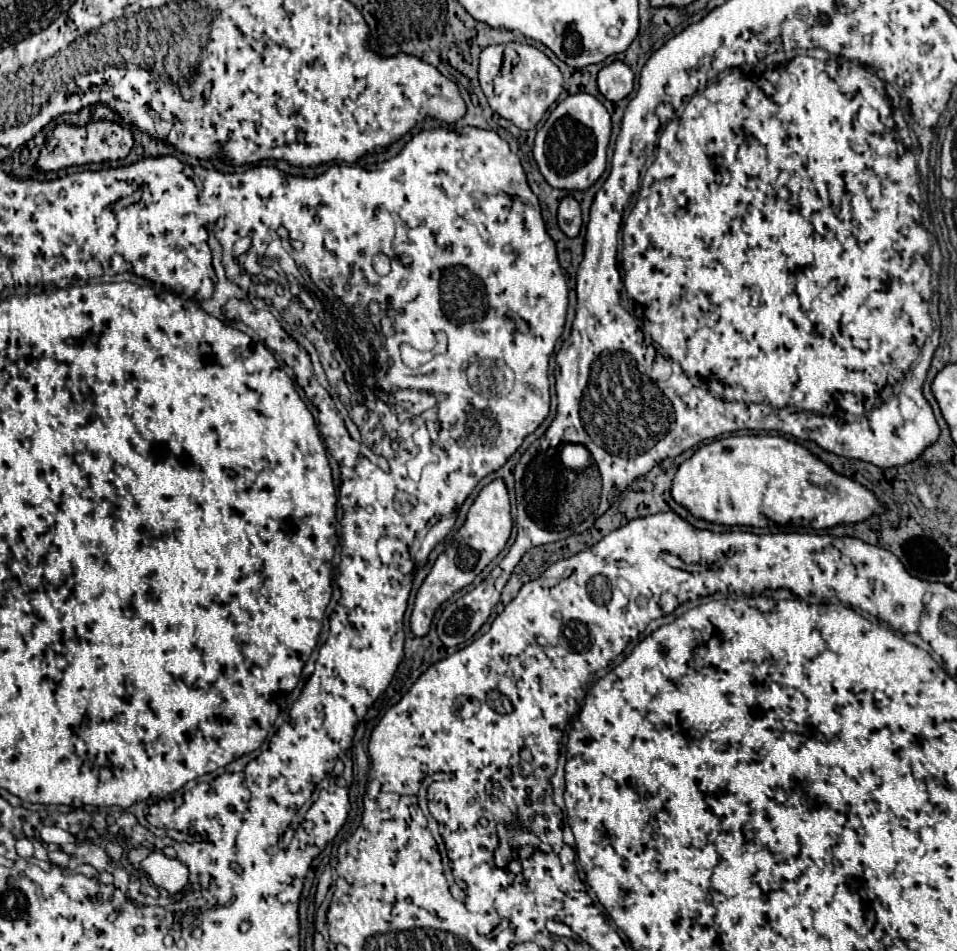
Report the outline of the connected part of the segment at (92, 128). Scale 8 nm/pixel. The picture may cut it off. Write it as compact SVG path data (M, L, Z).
M97 121L97 123L89 123L85 127L59 123L51 131L51 135L47 137L45 147L41 149L41 155L39 155L35 167L39 171L49 172L67 169L67 167L87 165L87 163L117 161L117 159L125 159L129 155L131 147L133 147L133 137L131 137L129 127L121 127L119 123Z

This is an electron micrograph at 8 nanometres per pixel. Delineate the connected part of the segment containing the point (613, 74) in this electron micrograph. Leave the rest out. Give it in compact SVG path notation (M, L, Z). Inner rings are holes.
M613 61L611 65L603 67L599 71L599 91L609 99L609 101L621 101L633 91L633 71L627 63L623 61Z

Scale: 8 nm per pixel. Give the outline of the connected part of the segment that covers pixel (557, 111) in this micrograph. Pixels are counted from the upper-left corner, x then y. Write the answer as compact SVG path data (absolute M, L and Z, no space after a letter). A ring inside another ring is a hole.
M575 93L563 99L537 131L533 157L539 165L539 171L547 179L547 183L555 189L567 191L583 191L593 185L601 173L605 171L605 157L607 145L611 137L611 115L605 105L589 95L589 93Z

